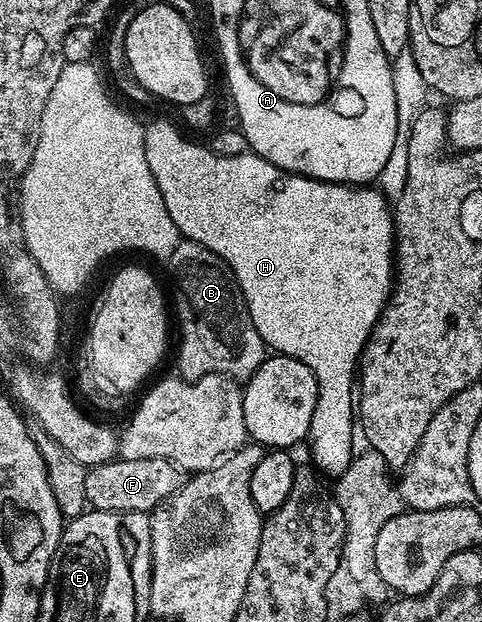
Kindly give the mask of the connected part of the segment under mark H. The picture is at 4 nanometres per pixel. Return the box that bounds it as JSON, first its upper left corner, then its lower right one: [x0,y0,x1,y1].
[144,121,394,479]

